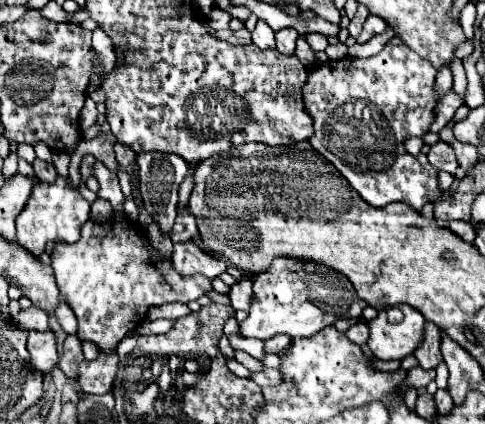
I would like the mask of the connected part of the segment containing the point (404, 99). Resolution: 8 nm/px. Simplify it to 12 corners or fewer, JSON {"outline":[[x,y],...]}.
{"outline":[[400,37],[308,73],[310,143],[368,205],[420,213],[438,171],[404,149],[436,69]]}

